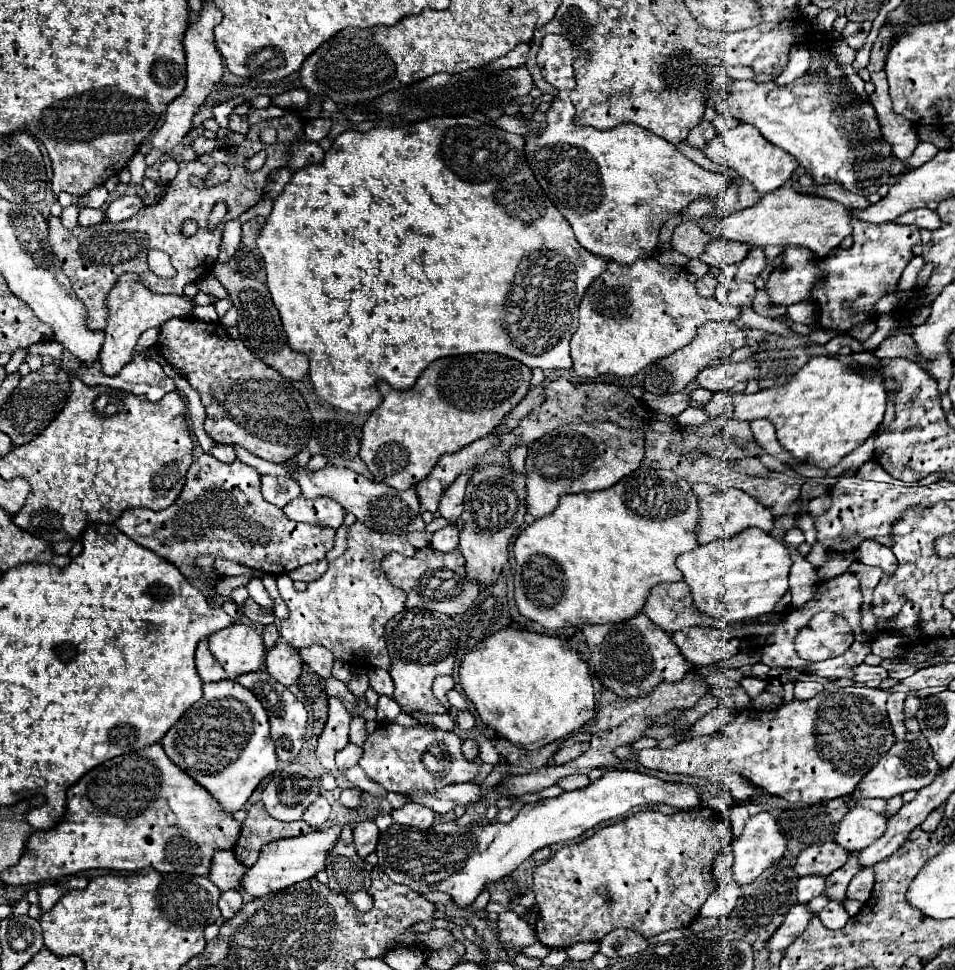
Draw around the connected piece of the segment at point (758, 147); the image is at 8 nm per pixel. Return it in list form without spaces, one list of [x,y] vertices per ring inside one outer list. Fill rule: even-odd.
[[[738,124],[732,130],[728,130],[726,134],[714,136],[708,142],[708,148],[704,150],[704,154],[716,164],[736,170],[744,180],[752,182],[760,194],[768,194],[768,192],[774,192],[774,190],[782,188],[798,168],[798,160],[792,154],[788,154],[782,148],[770,144],[750,124]]]

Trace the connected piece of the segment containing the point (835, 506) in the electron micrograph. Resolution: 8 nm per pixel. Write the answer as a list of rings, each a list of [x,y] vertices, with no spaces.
[[[856,468],[852,470],[844,470],[840,476],[838,476],[838,482],[834,486],[828,488],[828,494],[832,498],[832,504],[828,508],[828,512],[824,512],[822,516],[814,518],[814,526],[818,530],[818,542],[828,548],[828,550],[834,550],[834,552],[852,552],[856,550],[864,540],[872,538],[880,544],[890,544],[892,546],[892,524],[896,520],[900,520],[904,516],[904,512],[908,508],[918,508],[914,506],[914,486],[918,484],[908,484],[908,482],[874,482],[874,480],[860,480],[856,476]]]

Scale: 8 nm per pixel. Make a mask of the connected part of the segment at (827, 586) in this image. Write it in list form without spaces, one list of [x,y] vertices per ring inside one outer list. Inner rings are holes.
[[[852,574],[838,576],[830,582],[822,582],[816,590],[816,596],[800,610],[792,610],[790,616],[800,616],[800,626],[820,610],[830,610],[842,614],[854,628],[860,626],[860,606],[862,606],[862,590],[858,580]]]

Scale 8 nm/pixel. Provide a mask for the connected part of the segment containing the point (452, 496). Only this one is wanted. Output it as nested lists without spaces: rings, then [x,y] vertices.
[[[460,474],[454,480],[454,484],[448,488],[448,492],[442,494],[440,512],[450,522],[454,522],[462,514],[462,500],[464,500],[464,490],[466,490],[468,480],[470,480],[470,474]]]

